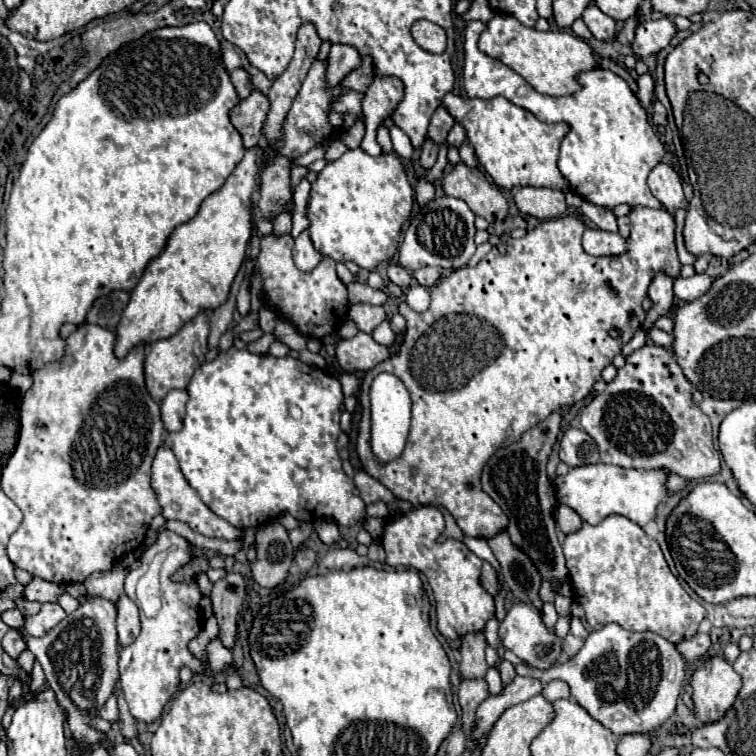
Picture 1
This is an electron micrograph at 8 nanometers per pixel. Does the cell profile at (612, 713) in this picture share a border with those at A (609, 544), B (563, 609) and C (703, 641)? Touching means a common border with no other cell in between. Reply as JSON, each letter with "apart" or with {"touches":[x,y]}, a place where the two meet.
{"A":{"touches":[636,631]},"B":"apart","C":{"touches":[681,653]}}

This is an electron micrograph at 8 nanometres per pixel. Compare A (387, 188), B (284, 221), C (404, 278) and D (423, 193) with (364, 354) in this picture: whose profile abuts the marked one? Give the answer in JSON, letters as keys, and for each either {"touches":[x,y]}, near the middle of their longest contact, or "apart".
{"A":"apart","B":"apart","C":"apart","D":"apart"}

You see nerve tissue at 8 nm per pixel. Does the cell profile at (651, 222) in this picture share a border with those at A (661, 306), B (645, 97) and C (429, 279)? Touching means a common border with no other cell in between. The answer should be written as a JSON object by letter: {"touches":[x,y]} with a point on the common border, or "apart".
{"A":{"touches":[663,273]},"B":"apart","C":{"touches":[438,281]}}

